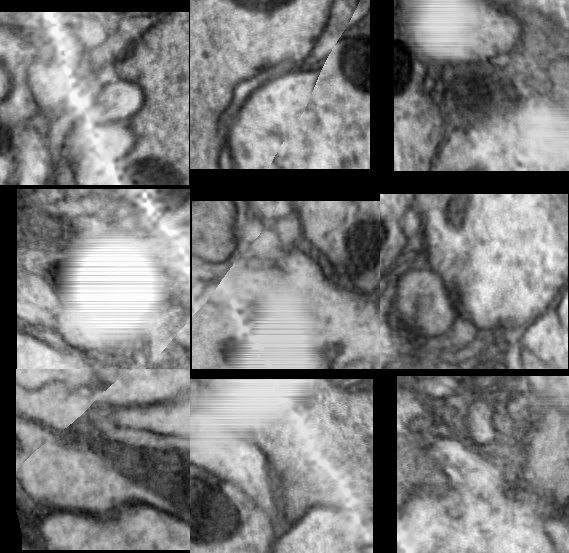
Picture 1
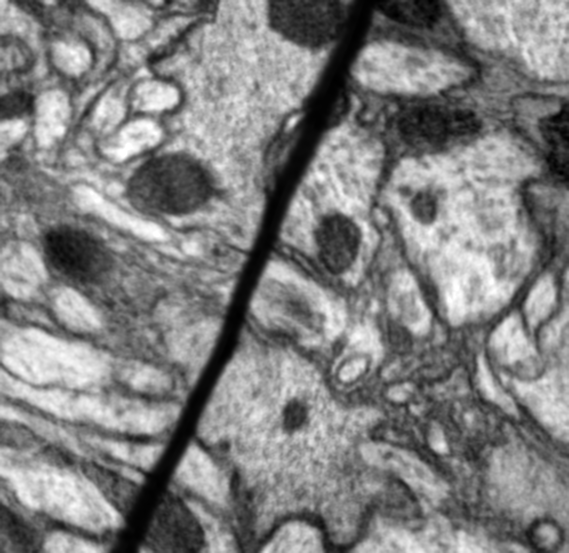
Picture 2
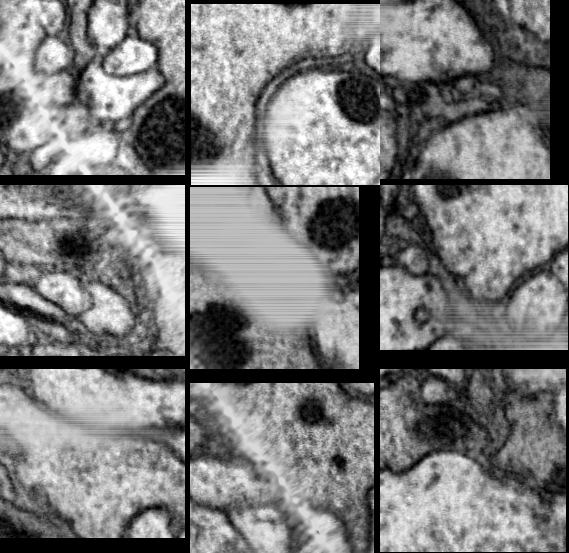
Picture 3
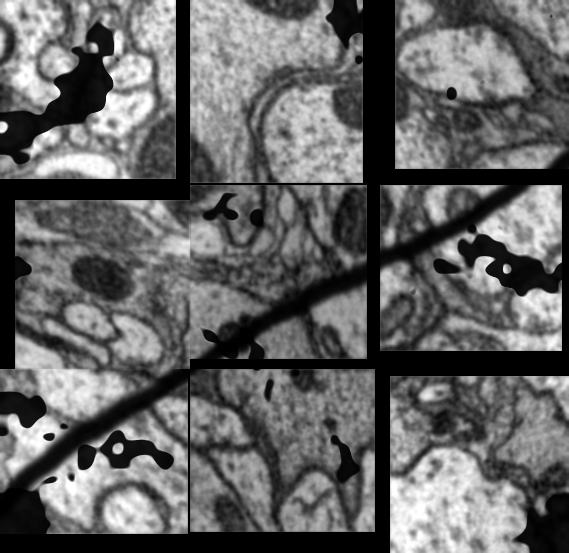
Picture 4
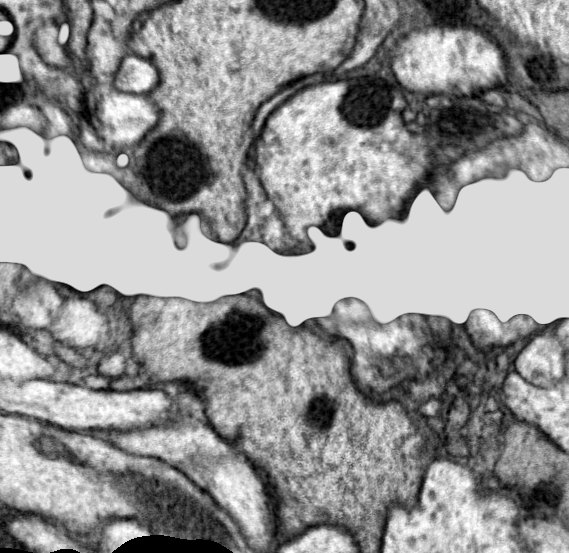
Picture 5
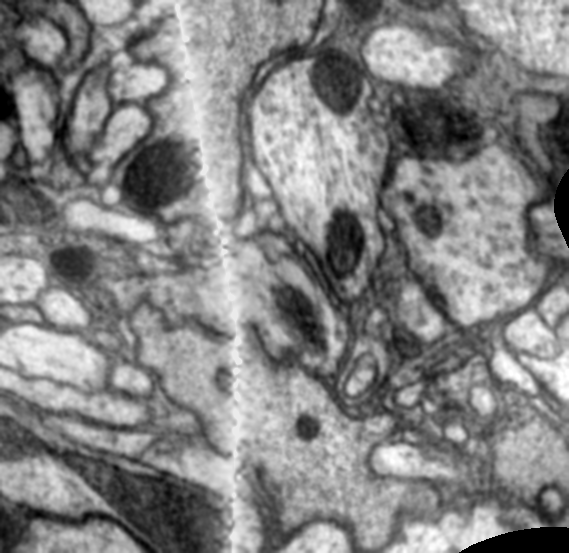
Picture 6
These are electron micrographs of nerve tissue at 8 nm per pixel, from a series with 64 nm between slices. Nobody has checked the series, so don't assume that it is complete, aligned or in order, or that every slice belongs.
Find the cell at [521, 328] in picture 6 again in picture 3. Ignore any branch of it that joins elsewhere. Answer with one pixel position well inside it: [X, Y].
[536, 308]

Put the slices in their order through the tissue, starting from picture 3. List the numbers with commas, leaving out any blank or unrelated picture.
3, 4, 5, 1, 2, 6

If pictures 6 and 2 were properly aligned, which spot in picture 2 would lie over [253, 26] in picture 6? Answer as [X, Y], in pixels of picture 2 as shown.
[280, 75]

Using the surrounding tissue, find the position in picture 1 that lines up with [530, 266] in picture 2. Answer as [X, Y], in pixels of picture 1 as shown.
[561, 280]

